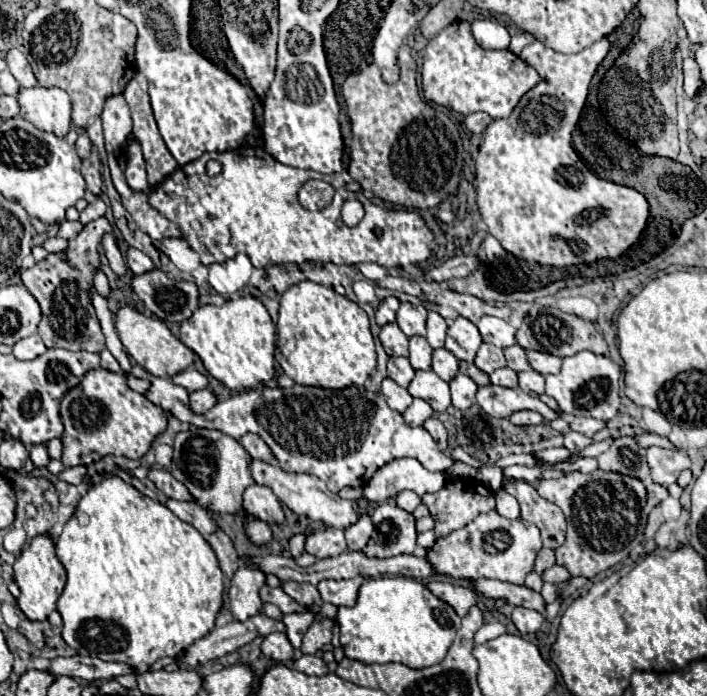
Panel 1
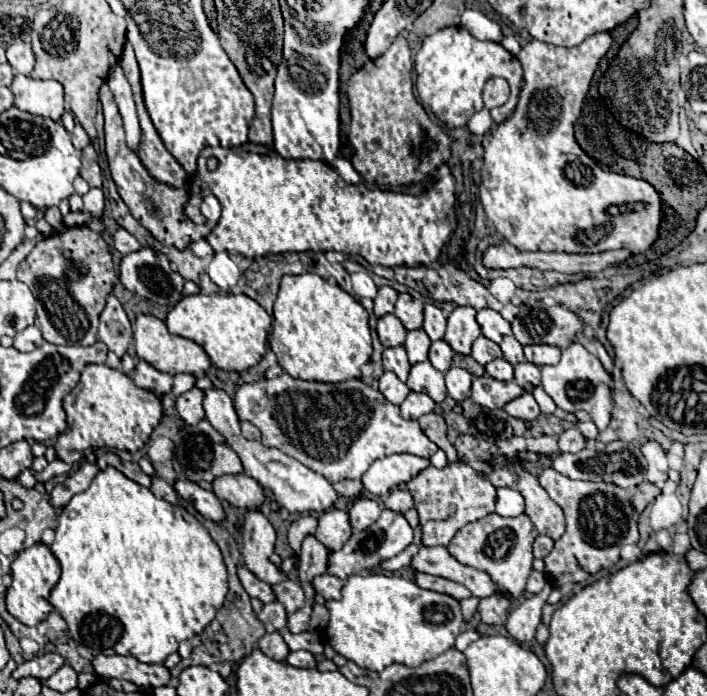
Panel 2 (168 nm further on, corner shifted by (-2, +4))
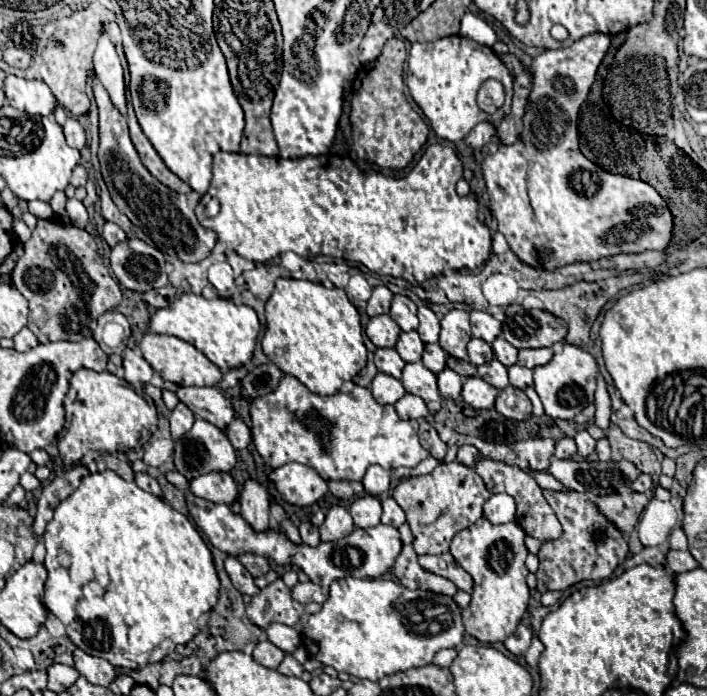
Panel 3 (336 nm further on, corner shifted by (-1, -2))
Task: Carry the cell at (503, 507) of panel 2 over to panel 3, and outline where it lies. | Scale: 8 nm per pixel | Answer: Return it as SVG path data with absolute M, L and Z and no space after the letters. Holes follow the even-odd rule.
M504 493L492 495L484 503L484 517L490 523L494 523L494 525L514 521L514 517L516 517L516 503L514 503L514 499L510 495L504 495Z

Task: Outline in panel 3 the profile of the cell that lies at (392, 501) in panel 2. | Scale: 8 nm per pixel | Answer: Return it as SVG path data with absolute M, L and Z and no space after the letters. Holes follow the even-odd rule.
M382 497L382 507L384 507L384 513L382 513L382 523L386 525L392 525L392 527L400 527L404 521L406 521L406 515L404 511L400 509L400 505L390 497Z

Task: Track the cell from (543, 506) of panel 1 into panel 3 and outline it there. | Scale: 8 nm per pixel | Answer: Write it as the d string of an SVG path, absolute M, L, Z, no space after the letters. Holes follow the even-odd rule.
M482 457L476 461L474 465L474 471L482 477L486 489L490 493L508 493L510 497L514 497L516 501L516 523L524 529L526 535L538 539L538 541L552 541L552 539L558 539L562 535L562 527L560 527L560 521L556 519L554 511L550 509L550 505L546 503L544 495L542 495L542 489L538 487L536 479L522 471L520 467L514 467L514 465L508 465L508 463L502 463L502 461L494 461L494 459L488 459L488 457Z

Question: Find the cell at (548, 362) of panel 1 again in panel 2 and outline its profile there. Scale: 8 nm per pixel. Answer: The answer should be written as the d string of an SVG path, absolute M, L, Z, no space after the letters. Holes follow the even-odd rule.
M525 345L525 357L527 361L535 363L537 367L543 365L557 365L561 357L561 349L553 345Z

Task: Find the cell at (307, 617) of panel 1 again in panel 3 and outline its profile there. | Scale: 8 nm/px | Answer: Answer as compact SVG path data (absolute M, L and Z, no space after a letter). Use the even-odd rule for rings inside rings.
M310 521L300 523L300 537L302 537L302 541L304 541L304 543L308 543L308 545L312 545L312 547L316 547L316 545L320 543L318 527L316 527L316 525L312 525Z

